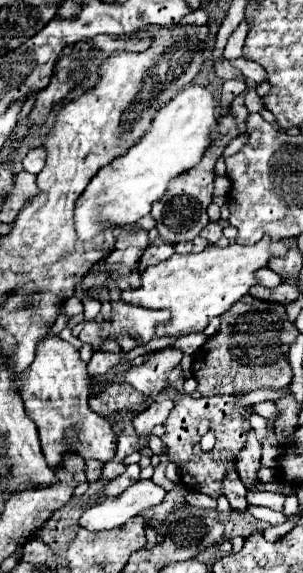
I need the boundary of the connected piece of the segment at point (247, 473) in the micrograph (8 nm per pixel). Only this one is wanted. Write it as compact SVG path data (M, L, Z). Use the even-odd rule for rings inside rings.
M250 430L246 446L240 450L238 460L236 460L236 470L240 480L244 482L244 486L254 486L258 482L256 478L256 470L260 468L260 454L262 454L262 444L256 438L256 432Z

